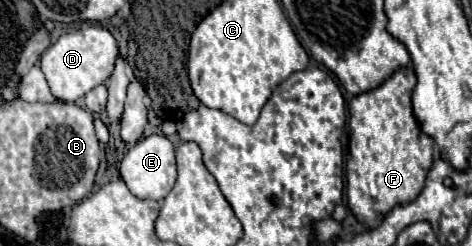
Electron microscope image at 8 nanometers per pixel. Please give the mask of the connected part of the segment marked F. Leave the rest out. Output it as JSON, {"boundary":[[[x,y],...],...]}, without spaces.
{"boundary":[[[411,67],[395,71],[385,83],[377,89],[361,93],[349,101],[349,163],[353,171],[347,173],[347,205],[357,217],[367,217],[369,213],[385,217],[393,207],[411,203],[423,189],[427,173],[433,165],[433,149],[435,143],[427,137],[413,115],[411,107],[411,93],[417,83],[415,71]]]}

